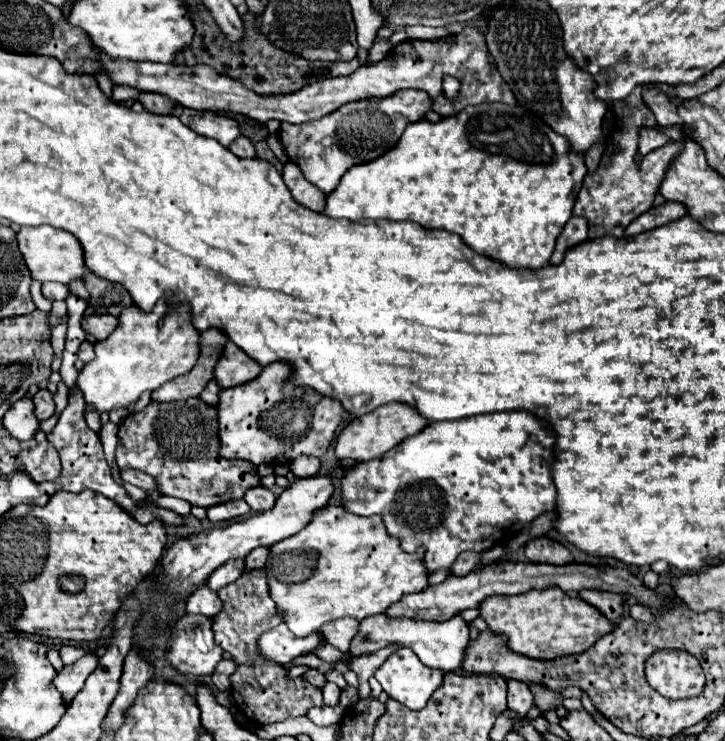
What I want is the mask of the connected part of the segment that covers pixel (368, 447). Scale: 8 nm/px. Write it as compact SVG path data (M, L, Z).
M400 402L384 404L384 406L376 408L376 412L370 412L370 414L364 414L364 416L352 420L340 432L340 436L336 440L336 458L338 460L352 458L352 460L358 460L358 462L380 458L384 452L388 452L390 448L394 448L396 444L400 444L408 436L418 434L426 426L428 426L428 420L422 418L412 406L400 404Z

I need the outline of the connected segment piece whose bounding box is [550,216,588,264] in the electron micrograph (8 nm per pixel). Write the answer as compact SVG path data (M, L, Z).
M570 218L568 220L568 230L564 228L556 240L556 250L550 258L550 264L560 264L566 250L570 250L572 246L578 246L582 242L588 240L588 222L584 218Z

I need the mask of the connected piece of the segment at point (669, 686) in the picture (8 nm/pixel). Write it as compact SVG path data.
M660 650L646 664L648 684L666 698L680 700L698 696L704 690L704 672L700 662L688 652Z

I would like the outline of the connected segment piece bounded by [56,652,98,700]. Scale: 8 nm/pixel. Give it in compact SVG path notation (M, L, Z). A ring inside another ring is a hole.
M92 652L84 654L80 660L76 660L70 666L64 666L64 670L56 674L56 686L60 688L60 692L64 692L64 696L68 696L68 700L72 700L76 692L80 692L80 688L84 686L90 672L96 670L96 666L98 656Z

